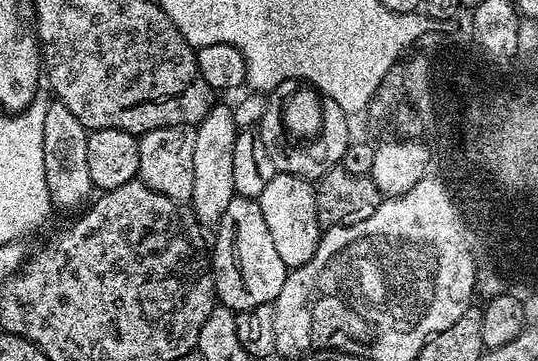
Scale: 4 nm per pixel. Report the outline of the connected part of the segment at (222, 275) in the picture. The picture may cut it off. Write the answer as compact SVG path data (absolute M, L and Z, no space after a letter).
M236 195L233 201L229 201L225 213L221 213L214 231L215 251L213 247L210 260L218 302L236 313L257 305L274 304L281 293L281 285L285 285L289 268L277 254L258 199Z

